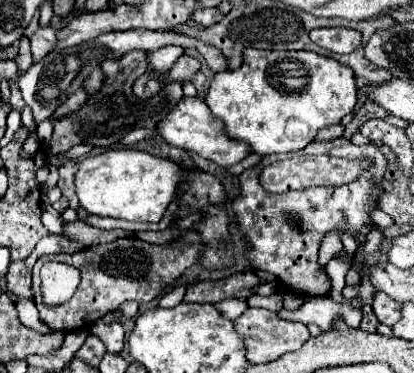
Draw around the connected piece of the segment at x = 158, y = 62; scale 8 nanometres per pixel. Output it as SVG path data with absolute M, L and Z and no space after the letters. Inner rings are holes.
M165 46L155 52L147 54L147 64L151 70L157 70L159 74L167 74L169 68L175 64L175 60L183 54L184 49L181 46Z

